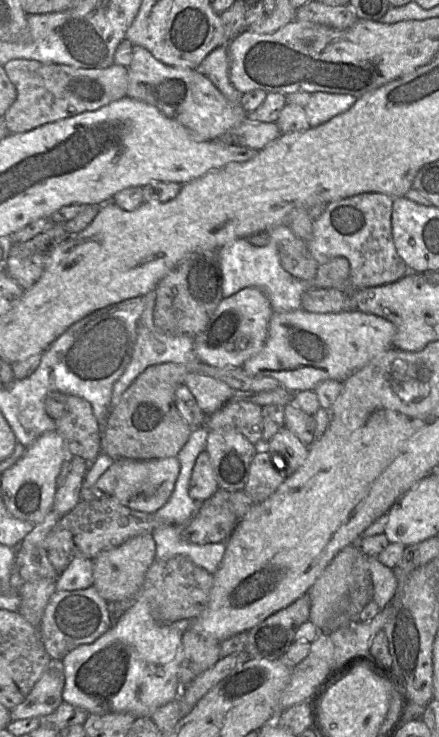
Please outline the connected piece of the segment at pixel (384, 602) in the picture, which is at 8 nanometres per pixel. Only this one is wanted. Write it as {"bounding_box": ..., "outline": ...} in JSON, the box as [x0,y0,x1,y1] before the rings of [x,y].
{"bounding_box":[370,556,398,609],"outline":[[[370,556],[372,599],[380,609],[389,605],[398,588],[398,580],[392,568],[382,564],[377,556]]]}

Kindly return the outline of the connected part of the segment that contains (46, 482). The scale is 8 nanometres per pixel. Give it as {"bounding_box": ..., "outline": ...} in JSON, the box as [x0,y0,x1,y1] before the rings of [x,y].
{"bounding_box":[1,431,67,524],"outline":[[[58,431],[40,435],[25,447],[22,457],[1,473],[1,498],[11,515],[20,520],[38,524],[53,509],[57,491],[56,478],[63,461],[67,458],[67,446]]]}

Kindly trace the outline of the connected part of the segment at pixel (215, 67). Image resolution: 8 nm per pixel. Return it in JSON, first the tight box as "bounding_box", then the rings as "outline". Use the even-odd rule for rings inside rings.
{"bounding_box":[196,44,242,102],"outline":[[[228,44],[212,50],[196,70],[208,76],[226,98],[233,102],[238,102],[242,94],[232,85],[229,79],[227,45]]]}

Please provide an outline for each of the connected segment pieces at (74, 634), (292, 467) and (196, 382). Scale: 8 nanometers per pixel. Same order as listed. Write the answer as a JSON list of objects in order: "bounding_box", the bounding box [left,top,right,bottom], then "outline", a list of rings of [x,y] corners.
[{"bounding_box":[38,585,112,660],"outline":[[[94,585],[79,590],[56,590],[45,607],[38,627],[43,645],[51,659],[62,660],[71,650],[90,644],[112,626],[109,603],[100,596]]]},{"bounding_box":[266,428,309,475],"outline":[[[281,428],[266,444],[267,449],[272,453],[279,453],[287,463],[284,473],[292,475],[306,460],[309,454],[309,446],[305,445],[288,428]]]},{"bounding_box":[183,373,234,416],"outline":[[[188,373],[183,381],[194,395],[198,405],[208,416],[212,415],[228,403],[234,390],[226,383],[200,373]]]}]

